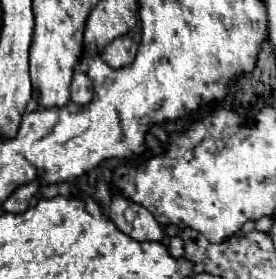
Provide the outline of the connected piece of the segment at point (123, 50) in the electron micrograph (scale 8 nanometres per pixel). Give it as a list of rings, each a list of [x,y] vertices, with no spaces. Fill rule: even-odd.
[[[127,35],[113,39],[113,43],[109,43],[109,47],[105,47],[105,51],[101,53],[103,61],[113,69],[127,67],[129,63],[133,63],[135,55],[137,55],[137,43]]]

